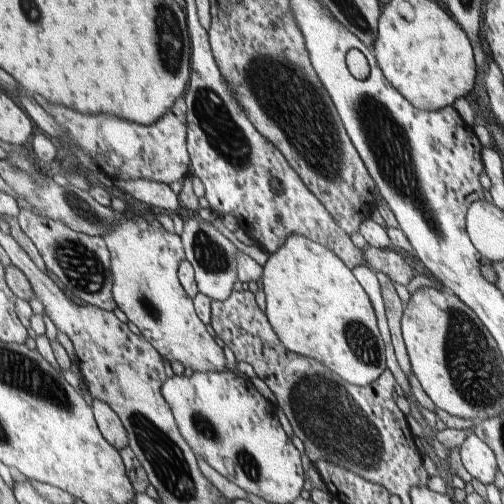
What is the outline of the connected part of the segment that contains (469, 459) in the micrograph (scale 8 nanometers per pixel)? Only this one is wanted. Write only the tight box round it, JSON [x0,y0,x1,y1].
[458,432,498,485]

